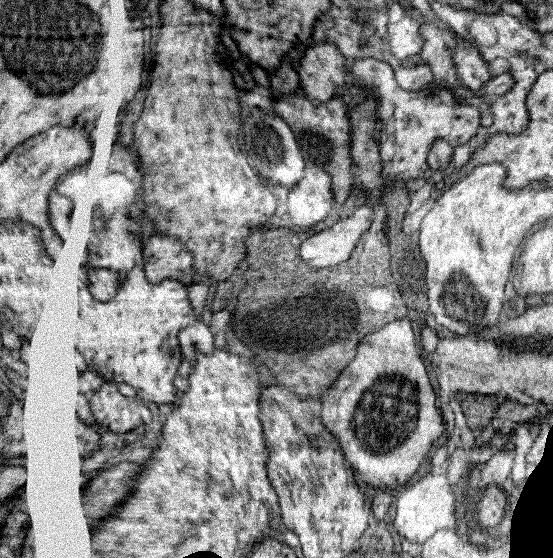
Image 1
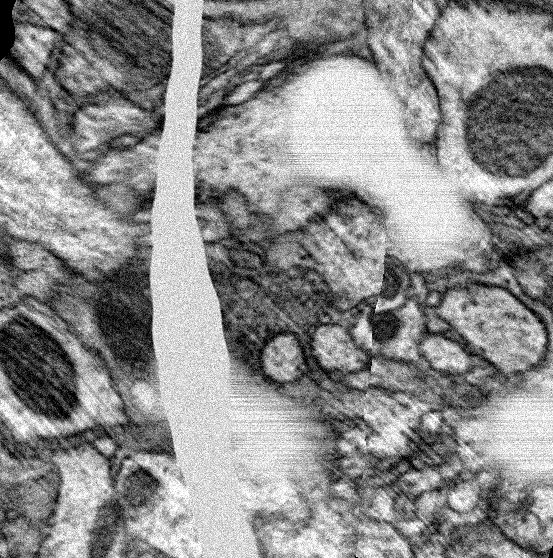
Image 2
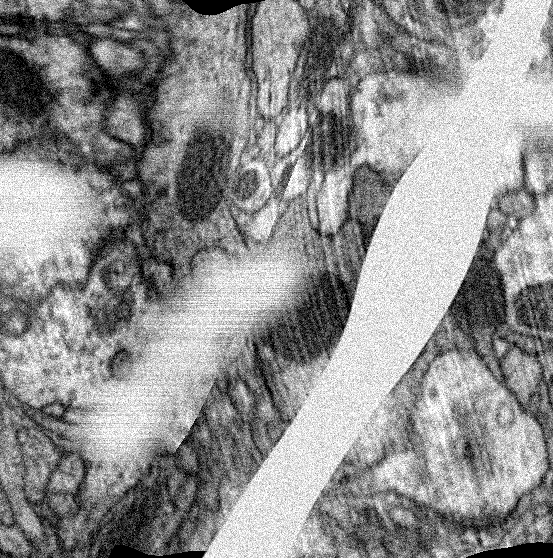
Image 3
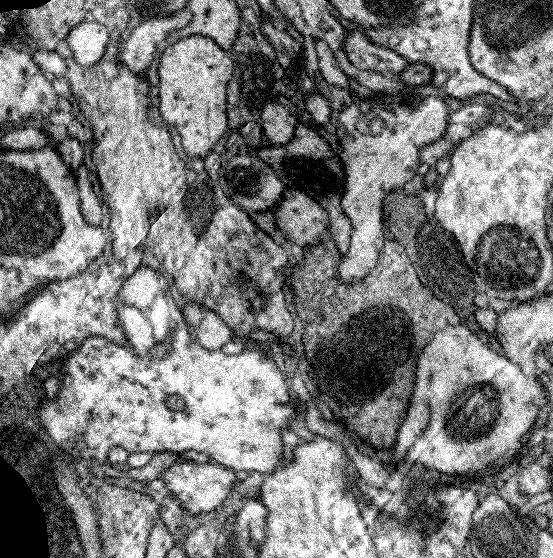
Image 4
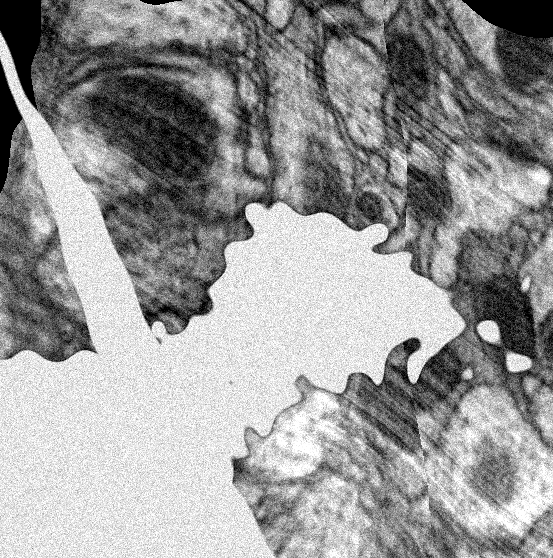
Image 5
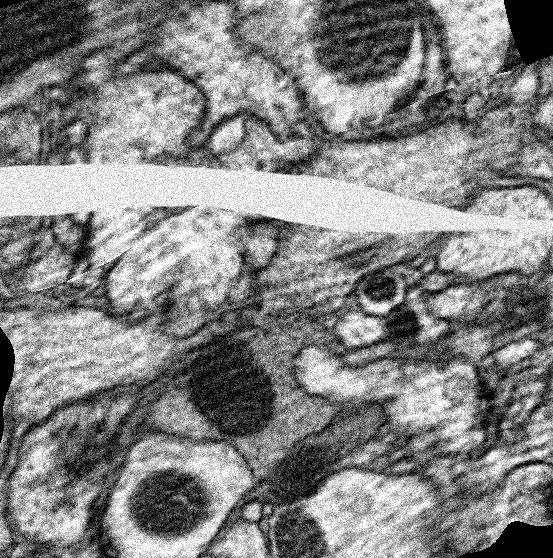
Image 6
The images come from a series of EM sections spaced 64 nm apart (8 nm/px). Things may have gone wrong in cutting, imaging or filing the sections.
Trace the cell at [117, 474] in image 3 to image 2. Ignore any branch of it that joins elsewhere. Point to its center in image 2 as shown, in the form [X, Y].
[96, 124]

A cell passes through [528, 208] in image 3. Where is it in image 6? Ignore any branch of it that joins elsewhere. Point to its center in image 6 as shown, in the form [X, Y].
[419, 445]

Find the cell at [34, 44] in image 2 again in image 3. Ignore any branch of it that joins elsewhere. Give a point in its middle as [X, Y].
[61, 503]

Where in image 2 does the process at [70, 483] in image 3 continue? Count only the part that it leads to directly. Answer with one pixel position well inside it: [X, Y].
[43, 7]

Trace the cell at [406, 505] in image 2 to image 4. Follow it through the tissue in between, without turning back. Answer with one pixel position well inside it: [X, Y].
[417, 75]

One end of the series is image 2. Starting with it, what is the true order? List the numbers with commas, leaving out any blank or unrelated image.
2, 1, 6, 4, 5, 3

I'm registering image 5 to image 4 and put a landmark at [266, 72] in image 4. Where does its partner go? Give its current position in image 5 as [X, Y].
[415, 61]

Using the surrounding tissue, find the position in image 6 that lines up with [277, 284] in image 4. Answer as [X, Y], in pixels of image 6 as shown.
[302, 308]

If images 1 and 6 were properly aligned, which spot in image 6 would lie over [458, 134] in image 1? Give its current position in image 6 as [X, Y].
[453, 439]

